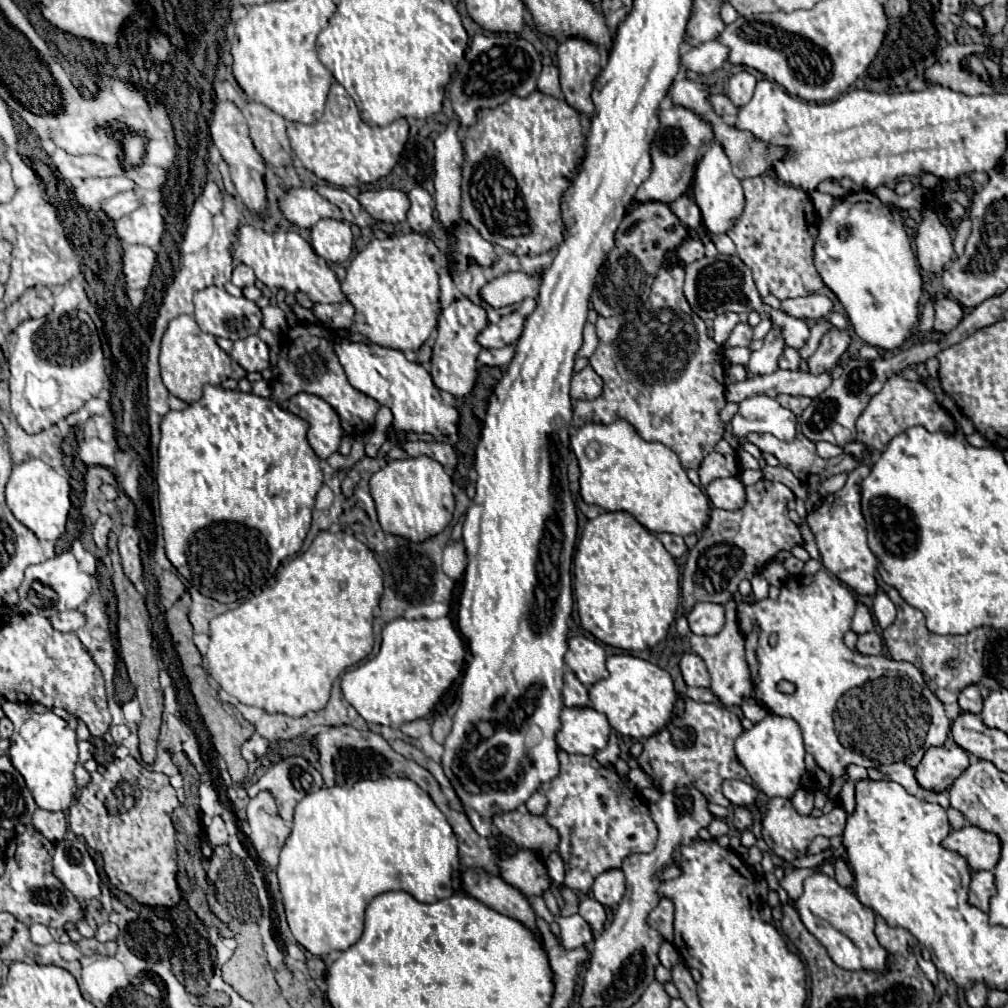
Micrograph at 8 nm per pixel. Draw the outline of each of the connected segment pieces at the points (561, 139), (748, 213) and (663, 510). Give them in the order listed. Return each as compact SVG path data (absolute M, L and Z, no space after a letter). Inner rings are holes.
M541 91L529 97L511 97L507 103L479 111L477 125L461 135L463 143L463 219L471 223L483 239L503 247L517 257L537 257L563 241L565 225L561 219L561 199L571 187L573 177L585 157L585 137L581 131L581 115L563 99L555 99Z
M769 175L743 179L741 183L747 207L743 219L739 219L727 235L733 239L737 255L753 271L759 293L763 297L771 293L783 301L821 291L825 283L813 265L819 215L811 203L811 197L803 189L779 183Z
M627 421L611 425L587 423L577 429L571 447L581 469L581 497L605 511L627 511L651 533L701 535L709 523L709 499L693 485L679 463L677 453L661 443L649 443Z

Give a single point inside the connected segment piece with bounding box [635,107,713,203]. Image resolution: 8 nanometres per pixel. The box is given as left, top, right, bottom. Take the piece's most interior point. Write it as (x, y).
(675, 149)

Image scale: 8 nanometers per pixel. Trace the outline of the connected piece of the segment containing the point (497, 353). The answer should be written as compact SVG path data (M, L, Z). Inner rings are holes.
M507 345L501 349L483 349L479 355L479 361L491 367L505 367L511 363L515 355L515 345Z

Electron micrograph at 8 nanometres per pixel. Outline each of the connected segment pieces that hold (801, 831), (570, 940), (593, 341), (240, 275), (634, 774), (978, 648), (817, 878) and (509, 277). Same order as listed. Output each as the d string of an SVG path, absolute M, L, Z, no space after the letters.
M775 797L769 801L767 805L767 813L763 817L763 841L771 847L771 851L775 855L779 855L783 861L791 863L797 857L805 857L807 855L807 847L811 845L811 841L817 835L825 835L825 837L833 837L833 835L841 835L845 829L845 811L843 807L835 805L835 809L831 813L825 813L821 817L801 817L791 801Z
M581 915L557 917L557 923L561 927L561 939L567 949L577 949L577 947L589 945L593 941L591 927Z
M587 321L587 323L585 323L585 329L583 329L583 345L581 345L581 349L577 351L577 355L589 359L589 357L595 353L597 343L599 343L599 339L597 339L597 333L595 333L595 325Z
M239 263L239 265L233 269L233 279L231 279L231 281L233 281L233 285L237 285L239 289L243 289L243 287L247 287L247 285L255 285L257 277L255 277L255 273L253 273L251 267Z
M637 767L637 769L631 769L628 773L629 786L637 787L637 789L645 789L645 787L653 787L653 783L651 783L651 779L649 779L649 775L641 769L641 767Z
M889 589L887 595L897 609L895 621L887 629L883 629L883 639L885 639L885 645L891 653L891 657L895 661L913 663L923 673L927 687L931 687L931 691L937 695L937 699L943 705L957 701L959 691L963 687L977 685L983 679L983 675L985 675L983 655L985 655L985 643L987 643L987 635L985 635L983 627L973 629L967 635L937 635L925 627L923 613L919 609L911 607L897 593L897 589Z
M815 873L811 877L805 879L805 891L803 895L797 899L795 907L799 911L799 917L803 921L803 925L807 927L807 931L811 931L811 935L815 935L819 939L819 943L827 949L829 957L843 969L847 971L883 971L885 963L887 963L887 949L879 945L873 929L875 929L875 913L869 907L863 907L859 903L859 899L849 893L845 887L841 887L833 877L827 877L825 873Z
M537 269L535 275L529 275L525 271L511 271L511 273L505 273L505 275L489 281L487 285L483 285L479 295L493 309L521 303L527 297L537 299L541 275L543 275L543 269Z

